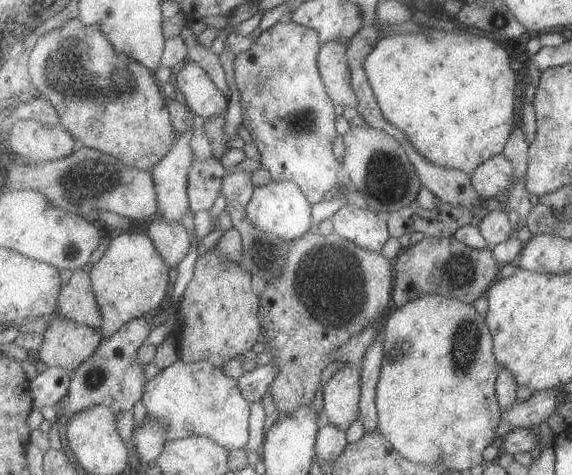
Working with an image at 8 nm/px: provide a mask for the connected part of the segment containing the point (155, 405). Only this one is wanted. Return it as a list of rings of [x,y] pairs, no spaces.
[[[175,362],[157,378],[150,380],[143,403],[149,410],[148,416],[169,424],[168,441],[209,436],[233,451],[246,449],[249,440],[252,440],[253,403],[245,398],[239,380],[227,376],[223,368],[214,366],[211,362]]]

